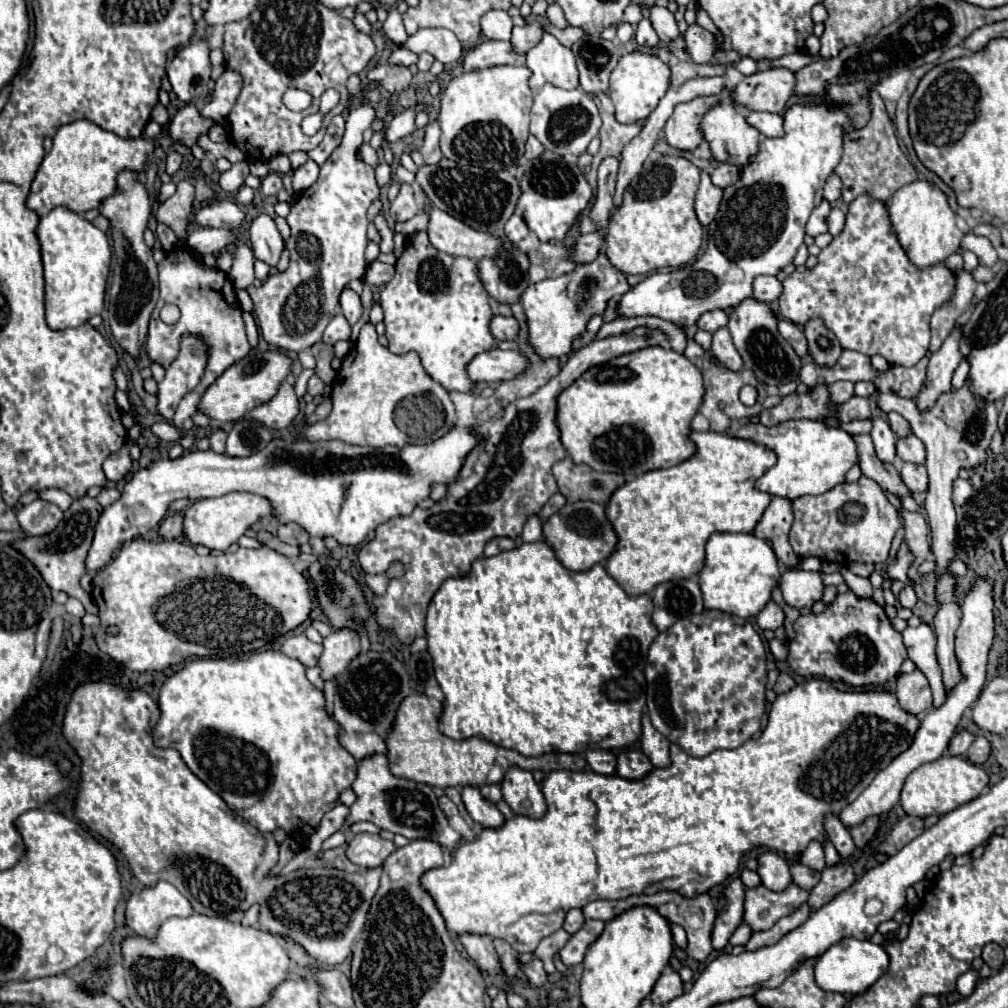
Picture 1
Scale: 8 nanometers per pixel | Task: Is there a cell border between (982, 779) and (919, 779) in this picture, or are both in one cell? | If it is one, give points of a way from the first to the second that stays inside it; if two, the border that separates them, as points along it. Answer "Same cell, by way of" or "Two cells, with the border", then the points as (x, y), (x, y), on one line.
Same cell, by way of (950, 765)

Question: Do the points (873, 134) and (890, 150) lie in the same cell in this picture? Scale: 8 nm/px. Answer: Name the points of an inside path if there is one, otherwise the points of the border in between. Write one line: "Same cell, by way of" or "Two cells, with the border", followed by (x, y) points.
Same cell, by way of (884, 140)

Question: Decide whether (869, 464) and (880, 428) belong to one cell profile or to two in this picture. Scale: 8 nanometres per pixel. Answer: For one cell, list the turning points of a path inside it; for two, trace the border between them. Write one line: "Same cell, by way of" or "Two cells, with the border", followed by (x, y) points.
Two cells, with the border (870, 435), (872, 437), (873, 445), (876, 454), (878, 455), (878, 458), (882, 459), (882, 462), (892, 463)

